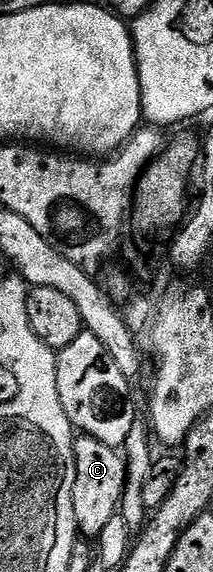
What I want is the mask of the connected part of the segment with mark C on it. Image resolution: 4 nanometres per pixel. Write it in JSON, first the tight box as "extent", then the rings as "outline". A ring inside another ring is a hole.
{"extent":[71,434,127,540],"outline":[[[81,434],[73,439],[75,452],[75,488],[71,488],[71,504],[75,504],[75,520],[78,531],[86,539],[96,540],[103,527],[121,509],[121,497],[125,491],[127,467],[125,455],[118,447],[103,444],[91,436]]]}

